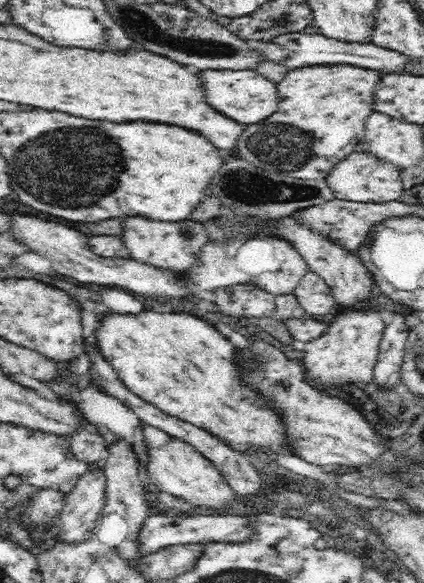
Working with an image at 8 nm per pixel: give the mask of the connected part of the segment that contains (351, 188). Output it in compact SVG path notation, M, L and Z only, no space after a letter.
M351 153L341 161L339 165L333 167L329 175L329 185L335 191L337 199L349 199L349 201L377 201L377 203L387 203L395 201L401 197L401 177L399 169L393 162L381 161L379 157L373 157L371 153Z

